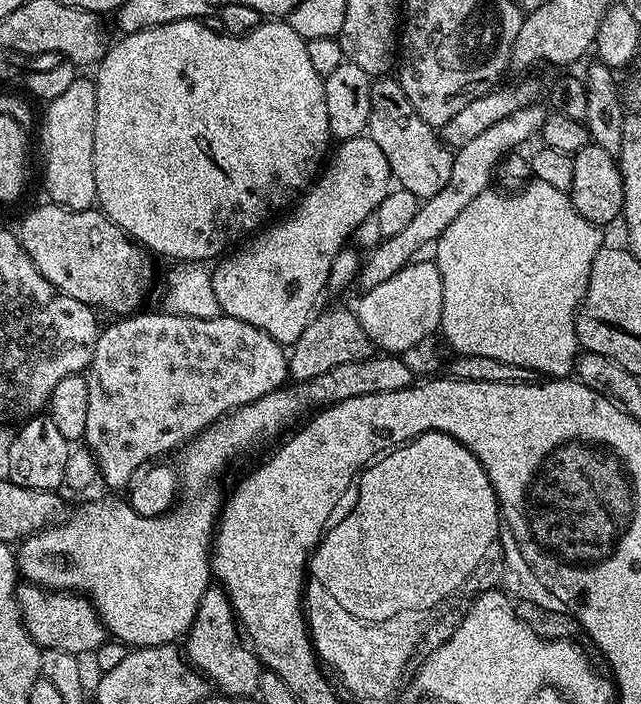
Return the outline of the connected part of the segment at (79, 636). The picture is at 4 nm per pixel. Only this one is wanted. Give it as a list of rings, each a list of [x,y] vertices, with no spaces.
[[[20,582],[16,586],[16,601],[30,638],[34,638],[41,649],[92,654],[106,639],[105,626],[86,596],[75,592],[53,592],[51,588],[39,588],[36,584]]]

